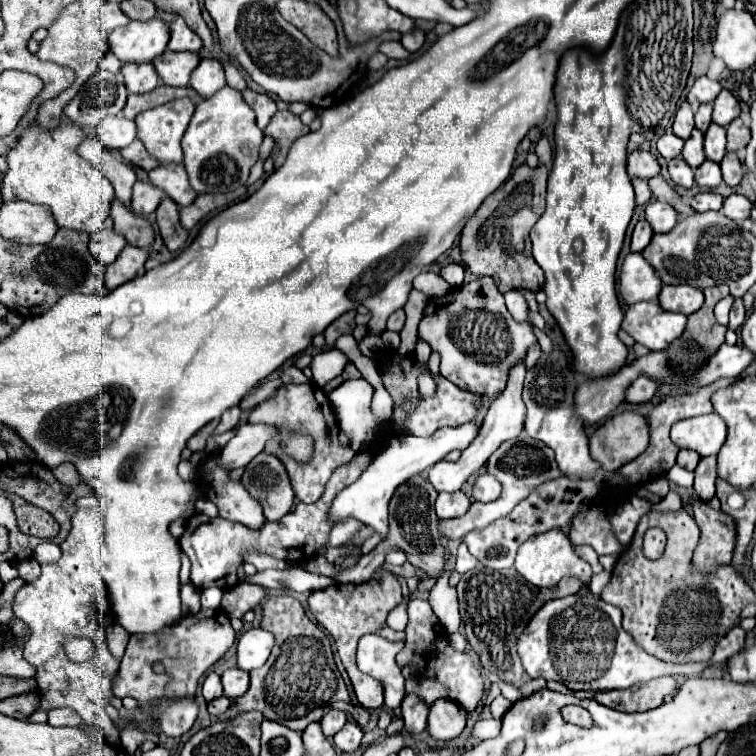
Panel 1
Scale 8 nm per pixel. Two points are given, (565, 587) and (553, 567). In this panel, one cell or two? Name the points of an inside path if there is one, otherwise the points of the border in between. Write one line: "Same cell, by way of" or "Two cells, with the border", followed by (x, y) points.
Two cells, with the border (514, 568), (527, 582), (539, 588), (552, 588), (566, 577), (575, 577), (577, 580), (584, 582), (586, 587)

